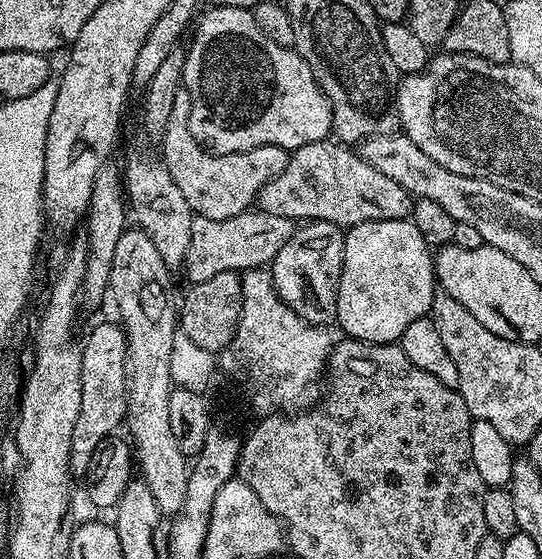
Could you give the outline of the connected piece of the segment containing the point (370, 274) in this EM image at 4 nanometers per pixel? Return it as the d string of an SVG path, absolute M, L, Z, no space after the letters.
M412 218L363 221L345 231L345 252L343 253L343 265L341 266L341 280L337 286L337 317L335 323L336 326L339 325L345 330L344 334L348 338L362 339L365 343L397 343L401 338L401 334L407 329L407 325L411 325L411 321L419 321L428 316L434 294L435 255L427 241L424 240L423 234L414 225Z

